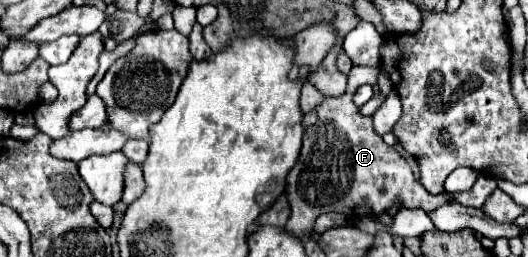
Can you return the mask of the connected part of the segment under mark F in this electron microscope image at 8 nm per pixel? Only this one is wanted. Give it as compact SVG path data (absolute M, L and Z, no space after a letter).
M353 66L349 72L349 82L347 90L339 98L325 98L325 102L313 110L311 114L305 114L303 124L305 124L305 136L303 136L303 148L299 154L297 164L287 176L287 198L291 204L291 216L285 224L285 230L297 234L301 240L309 238L313 232L313 224L319 214L323 212L341 212L347 218L363 218L363 216L377 216L385 210L389 210L397 200L401 202L403 208L423 208L427 214L437 210L441 204L453 202L446 194L432 195L421 186L421 182L415 180L413 170L409 162L391 146L383 144L379 134L373 130L373 118L363 116L359 108L353 104L353 94L361 84L378 81L379 69L370 67Z

